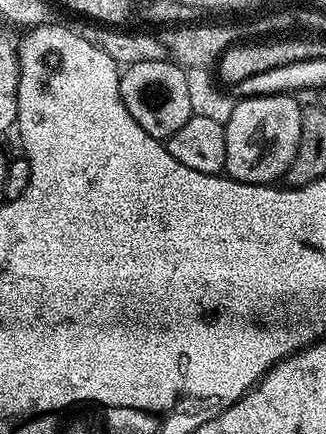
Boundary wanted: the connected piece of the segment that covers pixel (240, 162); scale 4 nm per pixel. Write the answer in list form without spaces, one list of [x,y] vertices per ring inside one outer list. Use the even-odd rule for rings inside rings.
[[[286,93],[264,94],[261,97],[242,97],[233,104],[230,119],[223,125],[226,135],[224,173],[227,176],[238,183],[270,185],[279,182],[287,174],[288,168],[294,163],[294,155],[302,139],[304,109],[295,99],[297,99],[295,96]]]

